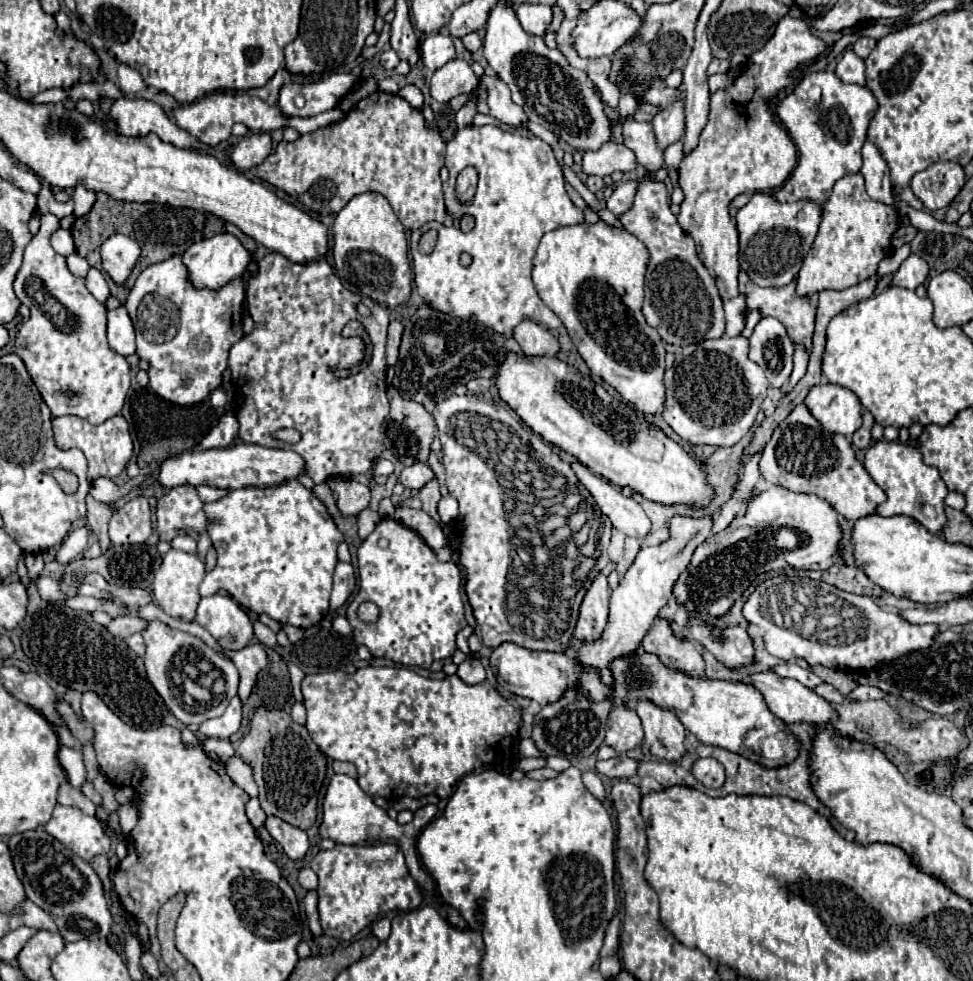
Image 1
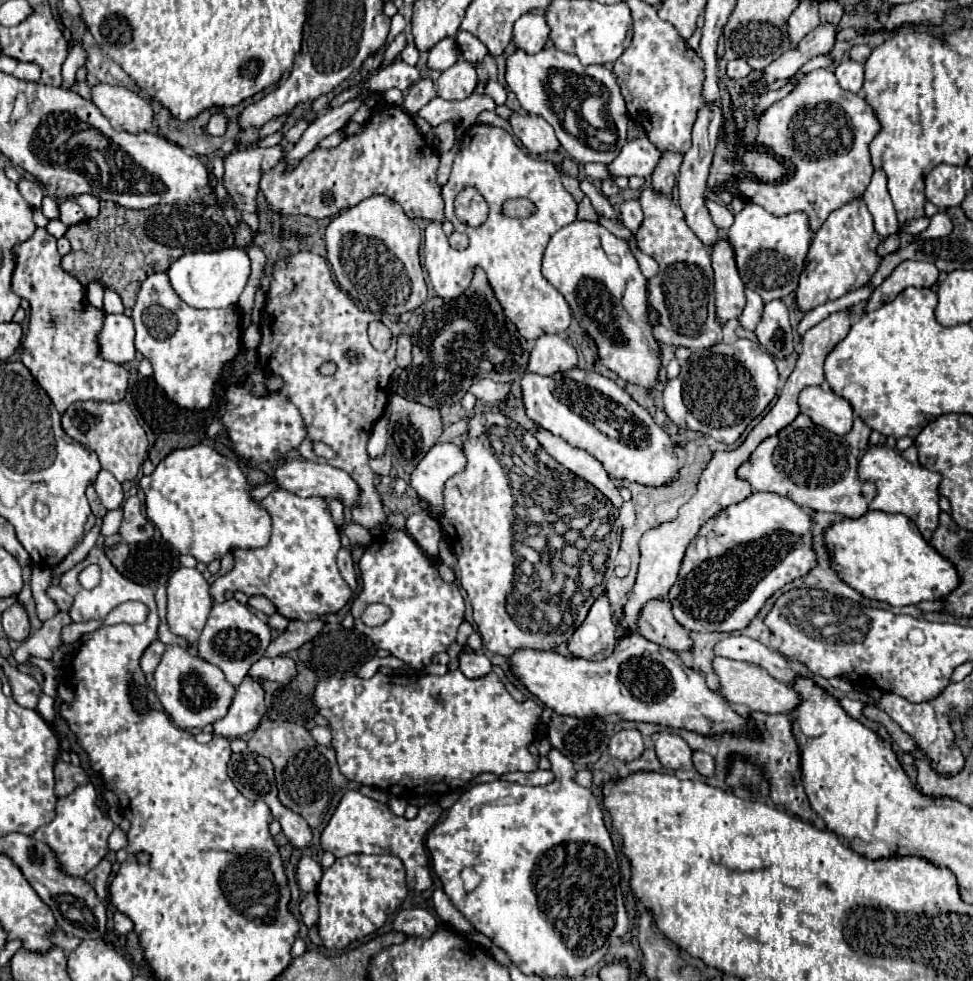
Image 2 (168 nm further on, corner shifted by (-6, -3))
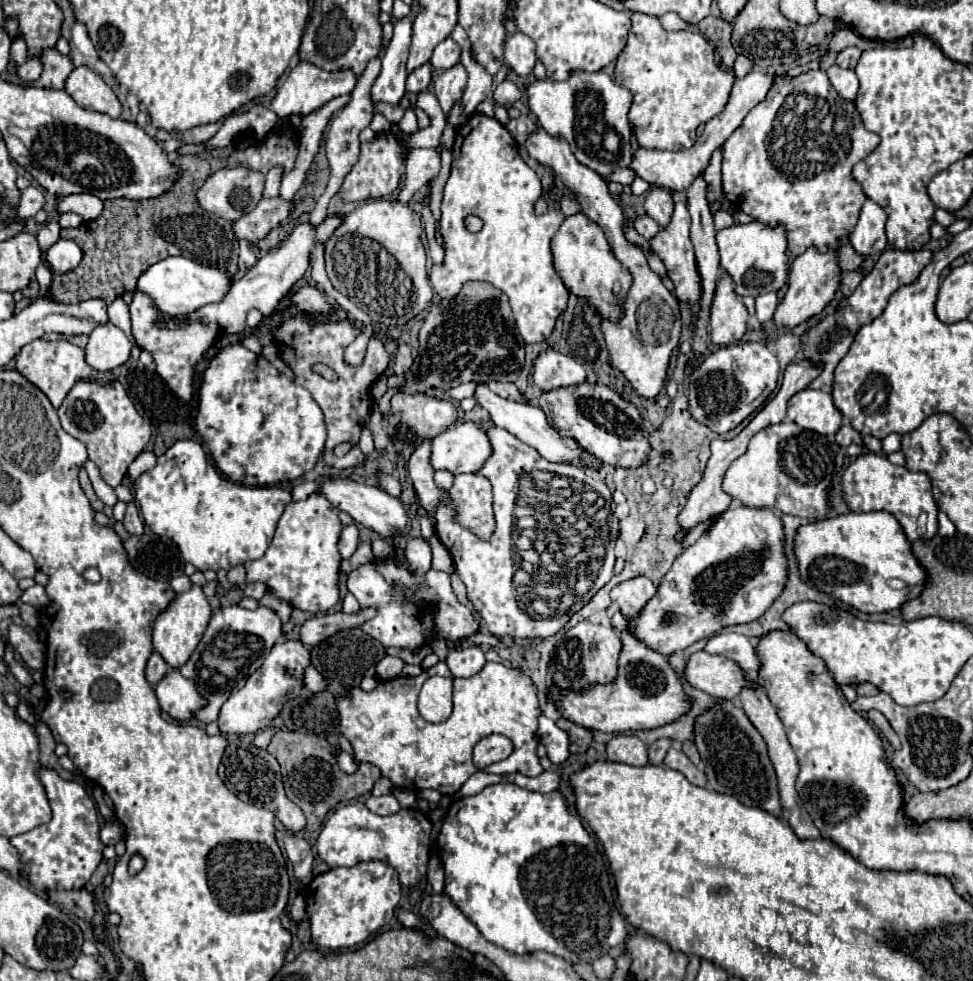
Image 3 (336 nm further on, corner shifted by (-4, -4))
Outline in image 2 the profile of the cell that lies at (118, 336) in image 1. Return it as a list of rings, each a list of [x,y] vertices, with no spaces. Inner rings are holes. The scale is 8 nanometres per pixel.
[[[106,315],[102,333],[98,337],[102,357],[114,363],[130,363],[134,359],[134,323],[126,315]]]

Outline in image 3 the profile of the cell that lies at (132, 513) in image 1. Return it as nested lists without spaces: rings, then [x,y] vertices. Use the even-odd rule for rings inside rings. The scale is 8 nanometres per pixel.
[[[134,502],[128,504],[128,510],[126,510],[126,516],[124,516],[124,528],[130,532],[130,534],[142,534],[144,532],[144,522],[138,514],[138,508]]]

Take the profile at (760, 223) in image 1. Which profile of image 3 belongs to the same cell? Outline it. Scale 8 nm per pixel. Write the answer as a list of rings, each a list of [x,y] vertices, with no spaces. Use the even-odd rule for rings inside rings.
[[[758,220],[750,224],[738,224],[716,232],[716,244],[720,252],[720,268],[734,280],[738,296],[760,296],[780,290],[788,280],[790,260],[786,256],[784,228],[770,228]]]

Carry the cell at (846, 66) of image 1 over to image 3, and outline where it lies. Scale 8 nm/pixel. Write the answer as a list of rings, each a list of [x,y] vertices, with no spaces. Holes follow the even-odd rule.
[[[830,66],[828,68],[828,78],[834,86],[834,90],[844,98],[844,100],[854,100],[858,92],[858,78],[854,70],[844,70],[840,66]]]

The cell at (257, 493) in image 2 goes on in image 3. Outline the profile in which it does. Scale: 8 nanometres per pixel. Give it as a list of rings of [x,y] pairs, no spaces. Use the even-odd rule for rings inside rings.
[[[320,478],[316,481],[297,484],[291,490],[292,500],[295,502],[305,500],[310,494],[317,492],[319,487]]]

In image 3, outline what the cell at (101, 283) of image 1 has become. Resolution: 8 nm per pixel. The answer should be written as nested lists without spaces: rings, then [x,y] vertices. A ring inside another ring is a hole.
[[[120,296],[108,306],[108,316],[114,326],[118,326],[120,330],[124,330],[124,334],[130,336],[130,314],[126,302]]]

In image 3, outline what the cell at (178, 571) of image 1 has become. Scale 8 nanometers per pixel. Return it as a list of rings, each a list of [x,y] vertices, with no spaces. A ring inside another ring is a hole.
[[[196,584],[192,586],[190,592],[178,594],[172,600],[172,604],[158,616],[158,620],[154,622],[152,644],[154,644],[154,650],[164,658],[164,662],[170,668],[182,668],[188,662],[188,658],[192,656],[194,648],[198,646],[198,642],[210,622],[210,616],[212,616],[210,604],[208,604],[202,588]]]

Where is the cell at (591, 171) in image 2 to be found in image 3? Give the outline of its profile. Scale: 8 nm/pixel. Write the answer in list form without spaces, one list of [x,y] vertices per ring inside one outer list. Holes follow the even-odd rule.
[[[624,168],[624,170],[616,170],[616,174],[610,174],[606,180],[610,182],[620,182],[620,184],[632,184],[632,180],[636,178],[636,172],[634,170],[630,170],[630,168]]]

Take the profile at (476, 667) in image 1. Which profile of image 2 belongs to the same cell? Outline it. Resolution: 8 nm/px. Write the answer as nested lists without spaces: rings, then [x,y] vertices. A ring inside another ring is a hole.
[[[466,651],[460,657],[460,671],[468,679],[480,679],[480,677],[486,677],[492,671],[492,663],[490,663],[490,659],[484,653]]]

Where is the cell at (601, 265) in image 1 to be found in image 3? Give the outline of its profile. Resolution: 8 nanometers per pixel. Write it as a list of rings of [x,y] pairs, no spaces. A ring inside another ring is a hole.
[[[584,214],[568,216],[552,240],[552,254],[556,272],[572,294],[588,298],[600,316],[620,318],[620,298],[624,298],[624,290],[628,290],[632,278],[628,278],[628,270],[612,258],[612,250],[608,250],[608,242],[604,242],[600,226],[588,222]]]

